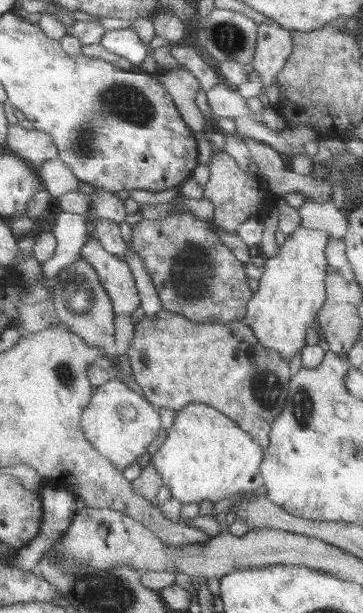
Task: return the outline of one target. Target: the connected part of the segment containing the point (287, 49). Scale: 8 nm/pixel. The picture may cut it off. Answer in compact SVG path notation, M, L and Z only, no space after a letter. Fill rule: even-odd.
M265 18L261 24L257 24L256 29L256 39L254 40L255 52L253 57L251 57L250 66L259 73L261 81L263 81L263 90L261 90L263 93L265 92L265 87L276 84L275 75L279 73L281 66L284 65L285 58L291 53L292 44L289 31L281 28L281 26L278 26L273 20L269 20L269 18Z

